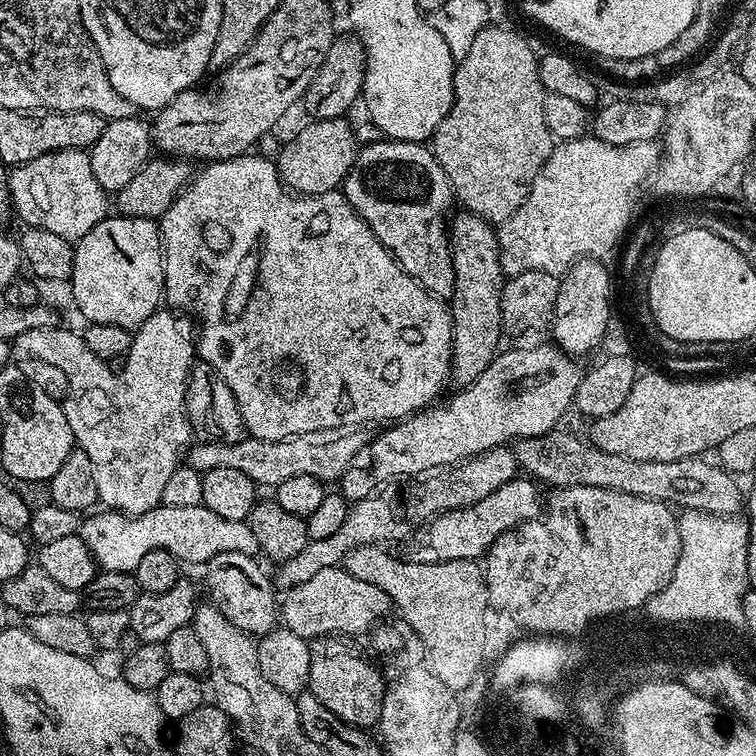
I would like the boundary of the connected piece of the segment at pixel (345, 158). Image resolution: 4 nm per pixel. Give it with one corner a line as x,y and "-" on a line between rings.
344,118
338,120
312,120
285,148
283,145
279,149
278,157
280,156
280,160
275,161
276,169
280,171
280,179
291,191
301,196
321,196
327,192
335,192
343,185
350,166
356,160
358,151
358,143
356,144
358,136
352,133
352,128
347,124
348,122

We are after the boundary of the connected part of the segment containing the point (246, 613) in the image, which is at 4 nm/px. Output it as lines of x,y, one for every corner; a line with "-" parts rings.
214,554
203,569
204,580
208,583
207,599
238,630
248,633
253,638
267,635
278,624
278,596
274,591
273,581
256,565
257,561
246,554

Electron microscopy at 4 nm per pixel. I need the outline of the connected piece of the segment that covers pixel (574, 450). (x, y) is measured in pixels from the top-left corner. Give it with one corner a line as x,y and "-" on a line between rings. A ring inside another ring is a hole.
553,430
544,436
534,438
522,438
511,445
512,453
517,465
524,468
531,479
541,485
552,484
553,489
569,488
570,486
598,486
599,488
609,488
618,490
622,494
634,494
638,498
650,498
669,506
675,506
680,510
691,510
694,512
709,512
715,516
734,516
741,511
745,503
746,496
736,485
737,477
733,473
725,472
719,463
712,464
708,458
691,456
682,458
678,462
646,462
645,460
635,460
626,458
622,454
606,454
604,450
598,450
587,439
579,440
572,432
560,432

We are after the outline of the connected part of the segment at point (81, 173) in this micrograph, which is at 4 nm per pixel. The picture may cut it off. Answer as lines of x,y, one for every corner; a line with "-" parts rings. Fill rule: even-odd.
83,148
58,150
42,154
25,164
15,165
8,173
8,194
15,215
17,212
27,227
51,230
53,234
73,242
81,240
90,230
94,230
94,226
98,226
98,222
102,222
110,212
109,193
98,186
98,178
94,178
94,170
90,170
90,158

